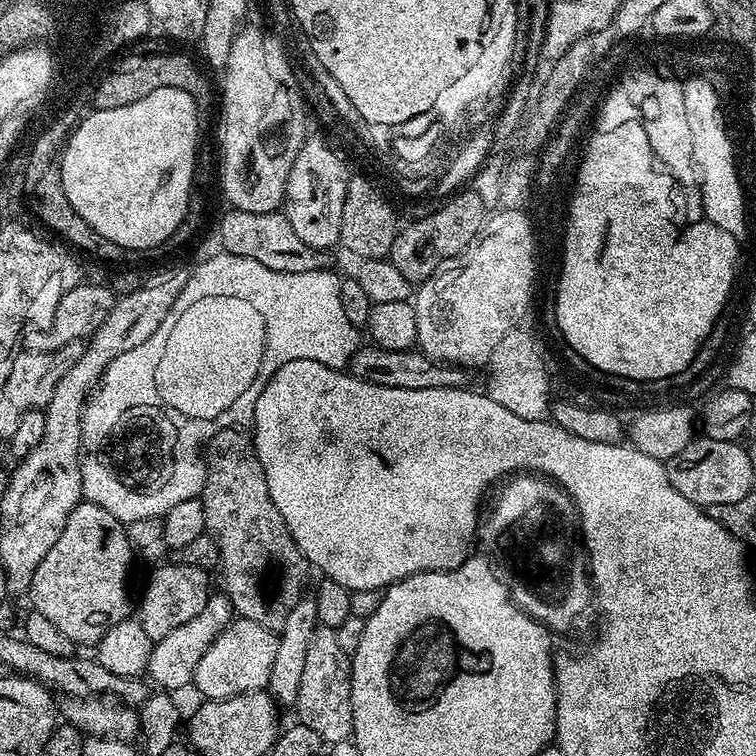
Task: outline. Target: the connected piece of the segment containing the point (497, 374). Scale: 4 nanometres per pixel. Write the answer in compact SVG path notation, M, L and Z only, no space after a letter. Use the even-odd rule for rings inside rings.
M512 332L494 354L494 364L486 366L488 388L486 394L512 414L527 421L542 421L549 417L551 410L546 395L546 378L542 368L542 344L526 332Z

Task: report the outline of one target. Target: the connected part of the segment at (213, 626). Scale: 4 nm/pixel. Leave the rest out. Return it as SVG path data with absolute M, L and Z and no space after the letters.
M209 595L206 606L202 606L202 611L195 618L190 618L190 622L182 622L182 626L178 626L178 630L170 630L170 634L166 634L166 638L153 643L146 676L153 685L156 683L157 689L169 694L176 694L179 688L184 688L187 684L189 687L193 683L196 667L202 654L206 654L206 650L214 642L216 635L223 628L228 627L234 619L231 601L228 600L227 595L219 595Z

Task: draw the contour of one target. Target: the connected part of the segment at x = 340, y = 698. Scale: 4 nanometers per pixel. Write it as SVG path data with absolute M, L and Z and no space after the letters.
M318 626L314 638L310 638L310 650L306 654L306 666L302 673L302 686L298 686L298 698L294 705L299 723L310 726L321 741L334 745L349 739L352 734L352 661L338 646L336 629Z

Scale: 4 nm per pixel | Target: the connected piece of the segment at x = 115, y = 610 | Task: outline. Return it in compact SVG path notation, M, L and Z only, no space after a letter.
M81 502L69 515L58 542L32 576L31 607L54 622L77 646L95 646L115 624L129 615L124 579L134 553L124 523L102 506Z

